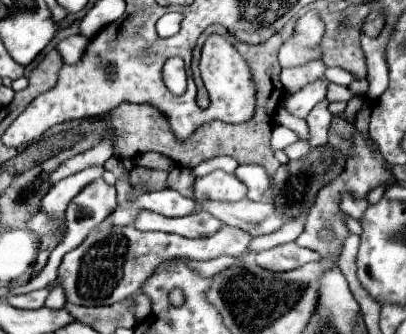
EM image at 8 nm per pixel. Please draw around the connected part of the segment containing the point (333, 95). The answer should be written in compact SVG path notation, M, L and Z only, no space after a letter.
M333 83L327 87L327 99L329 101L349 101L351 97L353 97L353 93L347 87L333 85Z

